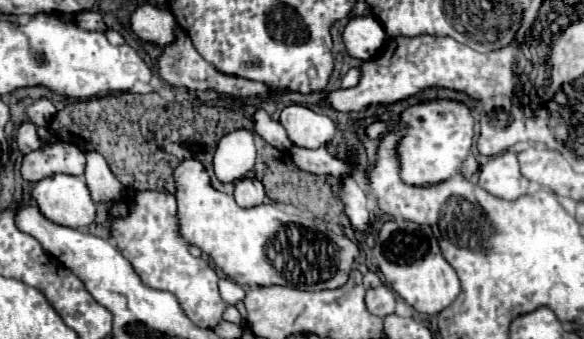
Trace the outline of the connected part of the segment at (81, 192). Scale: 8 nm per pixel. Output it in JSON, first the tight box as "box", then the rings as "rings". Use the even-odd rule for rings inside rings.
{"box":[31,174,95,228],"rings":[[[55,174],[55,176],[43,178],[43,180],[35,182],[35,186],[31,190],[31,198],[37,202],[41,214],[55,224],[69,226],[69,228],[85,228],[95,220],[95,202],[89,196],[83,176]]]}

